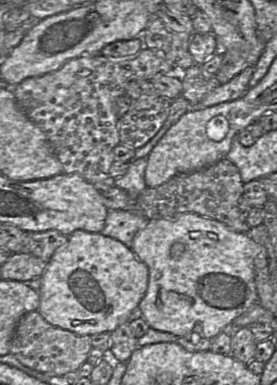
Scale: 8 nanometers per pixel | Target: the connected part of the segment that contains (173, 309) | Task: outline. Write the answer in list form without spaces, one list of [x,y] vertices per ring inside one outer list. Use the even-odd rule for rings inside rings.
[[[196,213],[150,220],[144,229],[135,234],[131,249],[149,270],[148,288],[139,303],[137,314],[153,329],[169,332],[178,338],[196,333],[213,340],[235,318],[259,301],[254,260],[261,246],[246,233],[237,232],[218,220]]]

